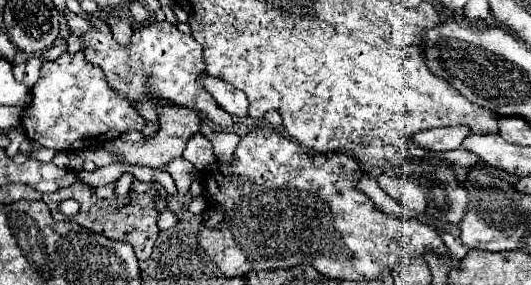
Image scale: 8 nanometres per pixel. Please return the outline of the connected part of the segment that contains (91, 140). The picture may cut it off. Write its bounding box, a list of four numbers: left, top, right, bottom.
[23,52,147,152]

